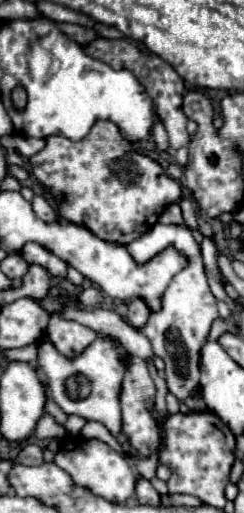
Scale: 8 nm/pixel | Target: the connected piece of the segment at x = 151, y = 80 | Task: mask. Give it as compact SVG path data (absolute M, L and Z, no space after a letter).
M96 39L92 41L88 47L86 47L86 53L94 59L100 59L104 63L108 63L110 67L124 67L124 69L130 69L136 79L146 87L148 95L152 97L154 105L156 105L156 113L160 117L160 121L164 123L166 131L168 131L168 141L170 141L170 147L174 151L178 151L180 147L188 147L190 145L190 133L186 129L186 117L182 113L174 113L174 99L182 99L182 93L184 93L184 81L182 77L178 77L178 73L174 73L174 69L162 61L158 55L150 53L142 53L138 51L138 47L126 39Z

